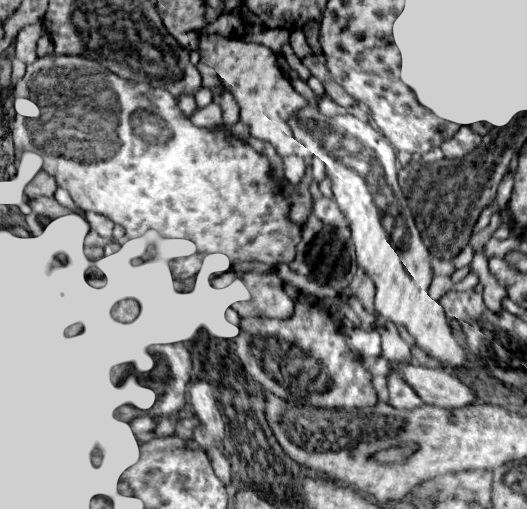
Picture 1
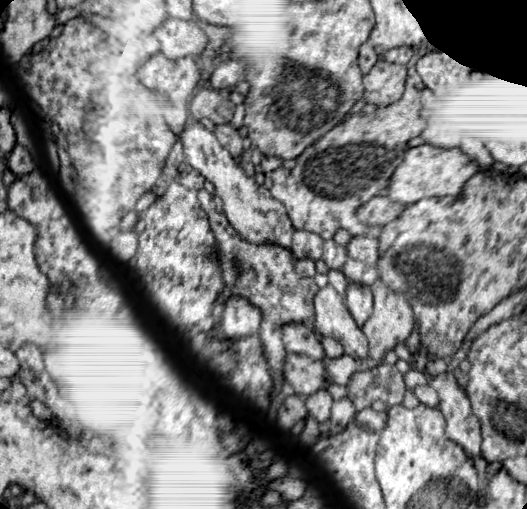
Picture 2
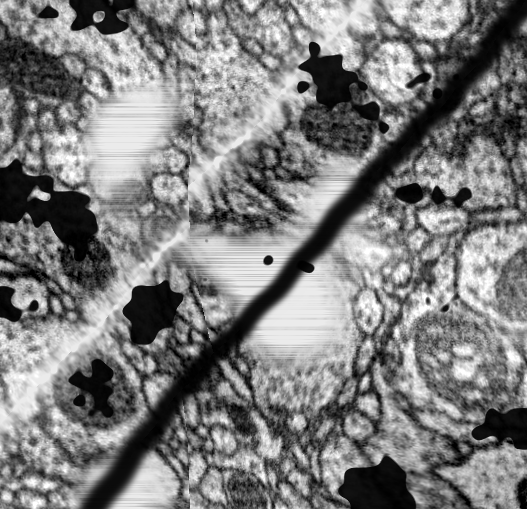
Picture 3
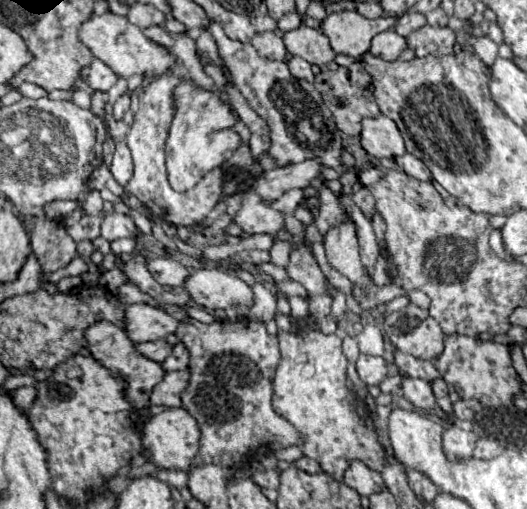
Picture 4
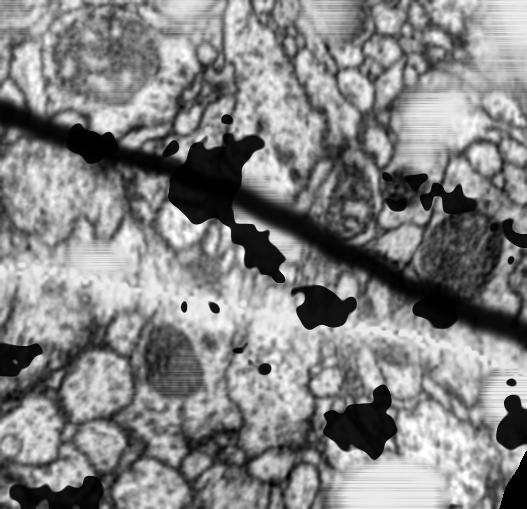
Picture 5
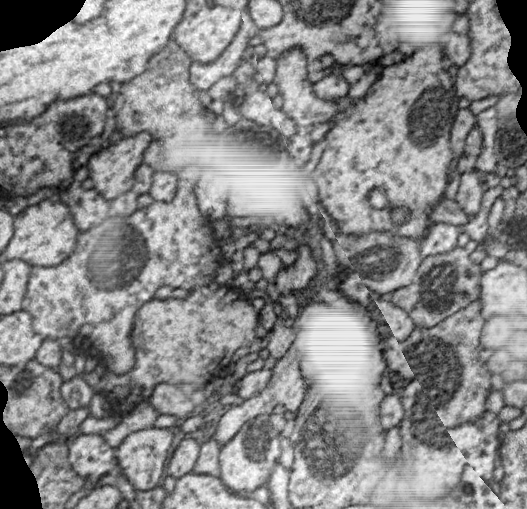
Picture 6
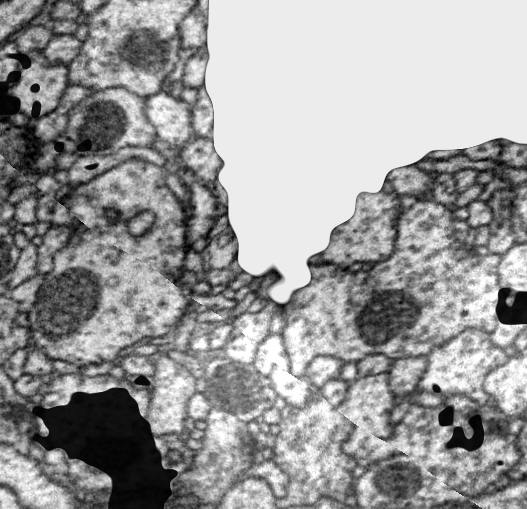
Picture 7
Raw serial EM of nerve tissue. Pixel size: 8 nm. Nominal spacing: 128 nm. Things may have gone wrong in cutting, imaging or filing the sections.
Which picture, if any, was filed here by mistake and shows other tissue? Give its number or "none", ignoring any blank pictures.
1

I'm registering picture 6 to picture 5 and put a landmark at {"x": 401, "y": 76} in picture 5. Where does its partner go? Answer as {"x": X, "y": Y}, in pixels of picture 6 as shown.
{"x": 503, "y": 217}

